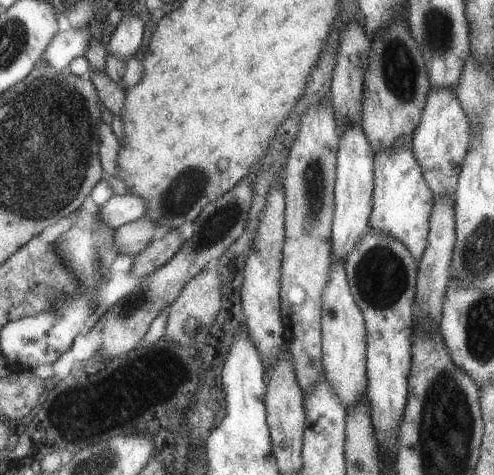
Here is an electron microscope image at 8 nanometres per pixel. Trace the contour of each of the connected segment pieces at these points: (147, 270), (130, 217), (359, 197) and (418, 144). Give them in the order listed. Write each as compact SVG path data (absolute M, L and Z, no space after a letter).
M171 229L163 238L150 242L150 244L134 256L129 275L142 277L154 272L171 259L171 256L181 248L185 240L181 239L178 229Z
M128 192L124 196L113 195L97 212L100 221L115 230L142 217L146 212L146 204L138 195Z
M345 124L341 129L337 144L335 162L335 183L333 188L334 204L332 215L331 234L331 260L345 259L351 252L357 238L366 234L371 209L371 196L373 189L373 148L369 146L367 138L360 124Z
M429 88L419 114L419 124L413 130L411 150L417 164L421 166L421 174L429 190L435 196L451 196L457 187L457 178L463 158L469 147L469 125L467 116L461 109L453 90L449 88Z

